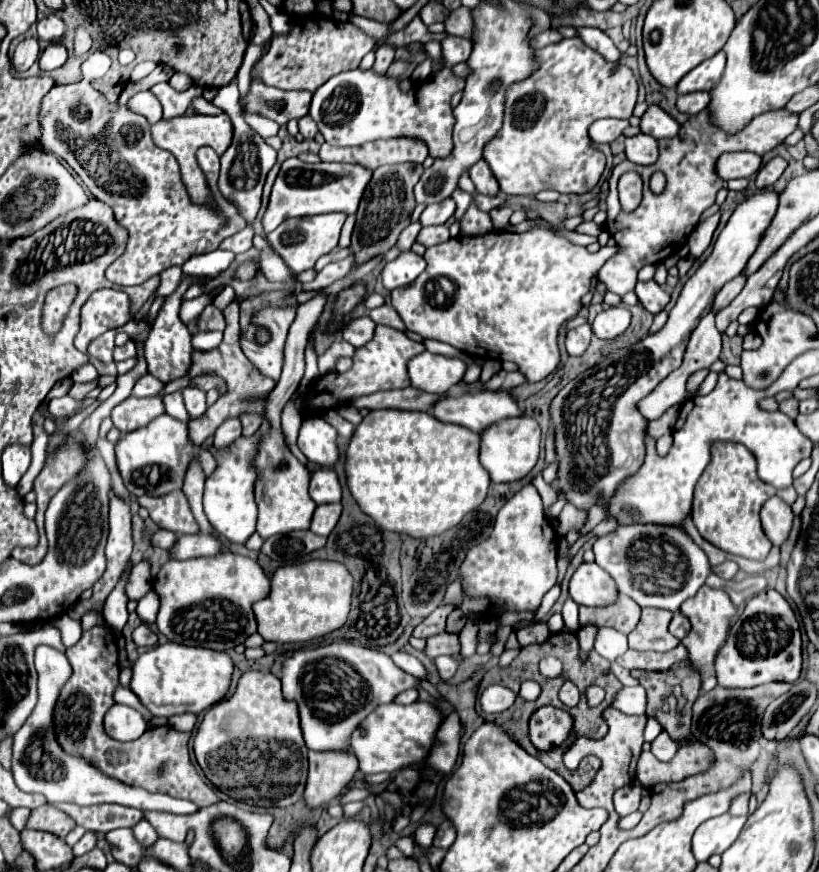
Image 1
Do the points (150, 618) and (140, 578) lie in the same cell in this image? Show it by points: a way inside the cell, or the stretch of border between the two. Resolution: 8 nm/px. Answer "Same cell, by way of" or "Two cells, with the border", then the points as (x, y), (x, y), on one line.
Two cells, with the border (138, 601), (140, 600), (140, 598), (142, 598), (142, 596), (145, 596), (148, 593), (148, 590), (150, 590), (152, 586)

